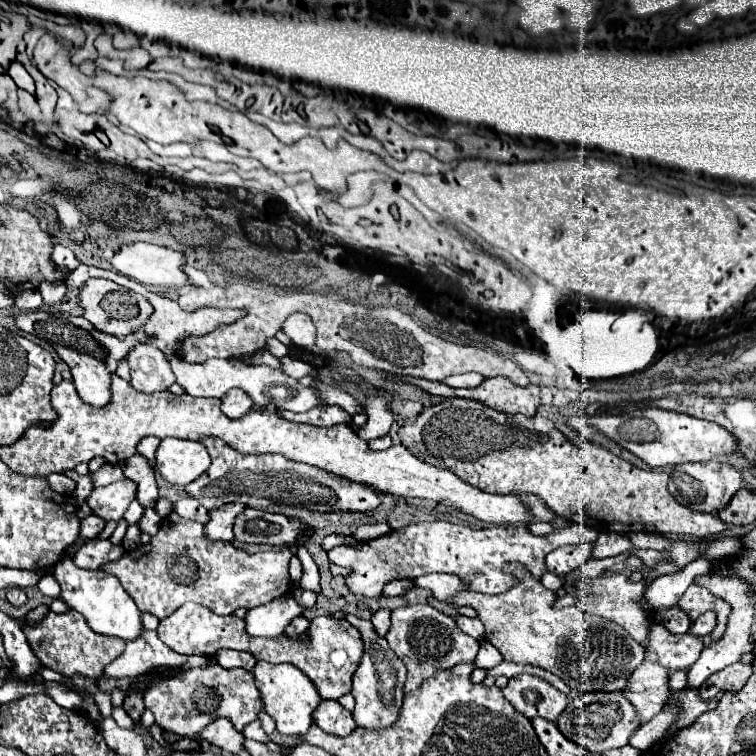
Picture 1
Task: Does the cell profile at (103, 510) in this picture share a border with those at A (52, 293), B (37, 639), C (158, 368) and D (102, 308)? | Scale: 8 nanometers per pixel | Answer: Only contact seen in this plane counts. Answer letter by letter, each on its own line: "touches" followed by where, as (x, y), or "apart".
A: apart
B: apart
C: apart
D: apart

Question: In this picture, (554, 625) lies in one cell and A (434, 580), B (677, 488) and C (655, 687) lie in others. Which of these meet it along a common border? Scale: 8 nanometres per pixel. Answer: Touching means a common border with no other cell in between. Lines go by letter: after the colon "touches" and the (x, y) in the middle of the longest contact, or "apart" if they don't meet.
A: touches (455, 593)
B: apart
C: touches (632, 672)

